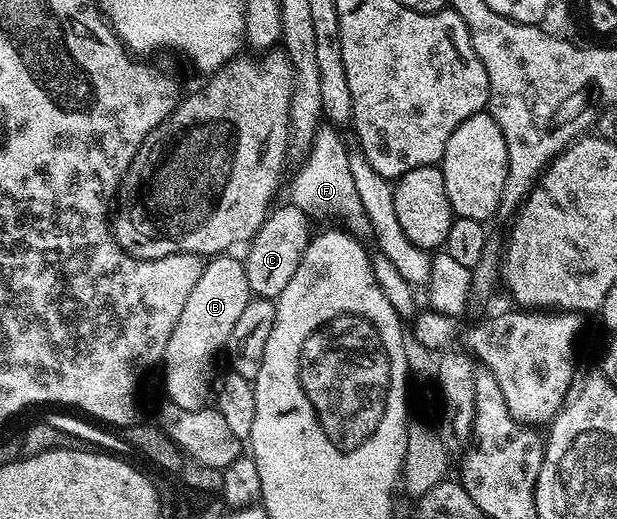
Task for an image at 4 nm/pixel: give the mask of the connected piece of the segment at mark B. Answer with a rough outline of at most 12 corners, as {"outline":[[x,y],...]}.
{"outline":[[232,253],[205,262],[166,341],[167,402],[197,411],[214,391],[253,297]]}

